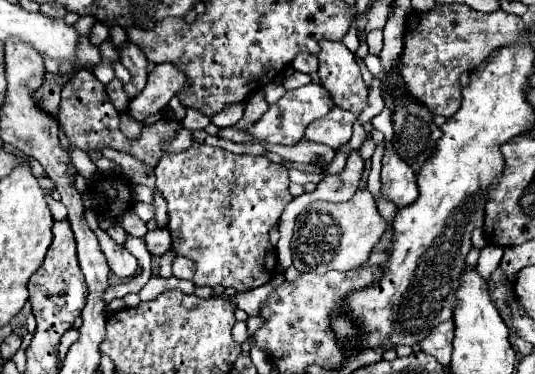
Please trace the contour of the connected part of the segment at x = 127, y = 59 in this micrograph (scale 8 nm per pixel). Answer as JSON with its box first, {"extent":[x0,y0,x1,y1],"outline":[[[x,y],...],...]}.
{"extent":[120,42,148,100],"outline":[[[126,42],[122,48],[120,48],[120,62],[128,68],[128,72],[132,74],[132,82],[130,86],[134,90],[124,90],[128,94],[130,100],[134,100],[142,90],[144,90],[144,84],[146,84],[146,78],[148,78],[148,70],[146,70],[146,56],[144,52],[132,44],[132,42]]]}

